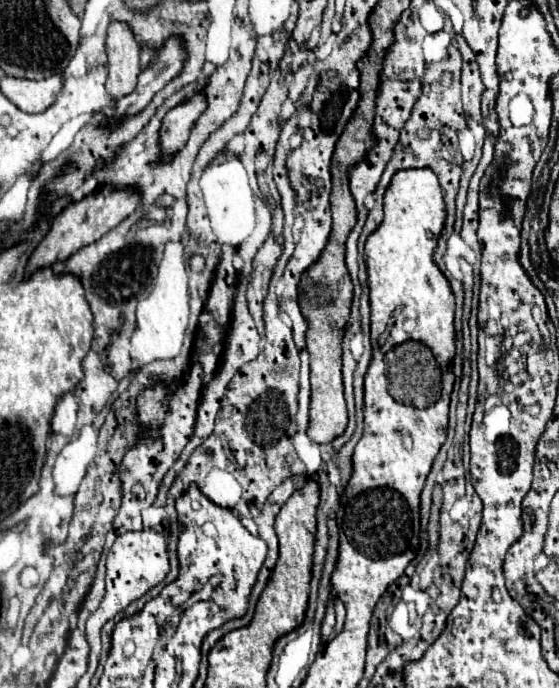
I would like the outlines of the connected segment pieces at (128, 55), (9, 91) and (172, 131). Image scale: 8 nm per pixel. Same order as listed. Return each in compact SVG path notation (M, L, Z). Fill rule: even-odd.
M111 21L107 29L107 93L113 99L129 95L139 75L139 43L125 21Z
M53 75L41 81L5 77L1 81L3 95L25 113L43 113L49 109L63 87L63 77Z
M197 91L191 99L173 107L165 115L163 127L161 127L161 149L165 159L171 157L187 143L191 129L197 123L199 115L205 111L205 107L207 107L207 97L203 91Z

